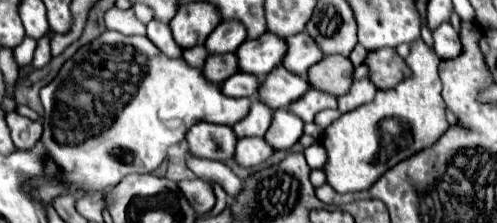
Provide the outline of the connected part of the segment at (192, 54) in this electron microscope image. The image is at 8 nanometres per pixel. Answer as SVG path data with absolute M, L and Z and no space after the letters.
M194 46L194 48L188 48L182 52L182 58L188 62L188 66L196 66L196 68L204 66L206 56L208 56L208 52L204 46Z

